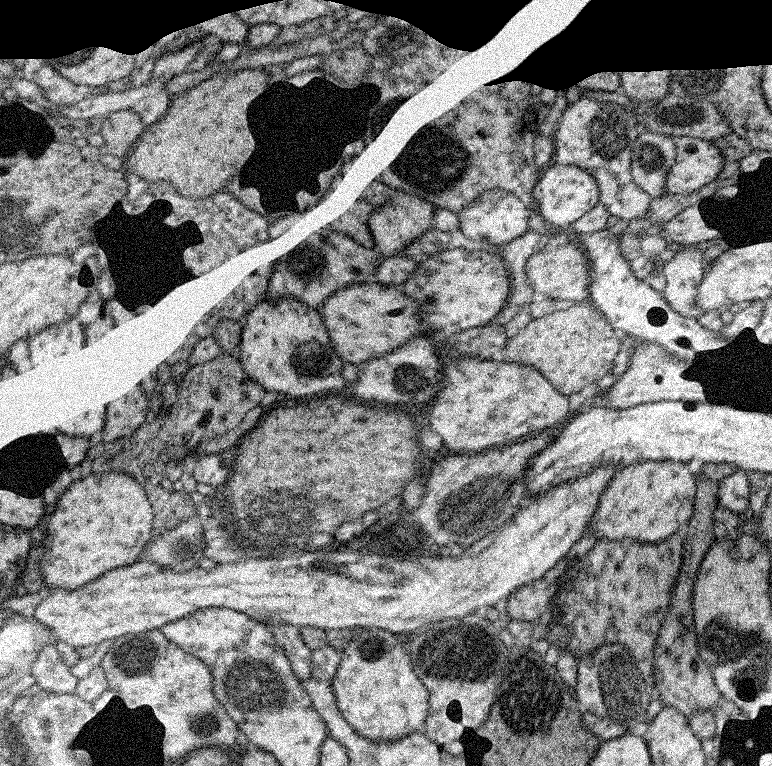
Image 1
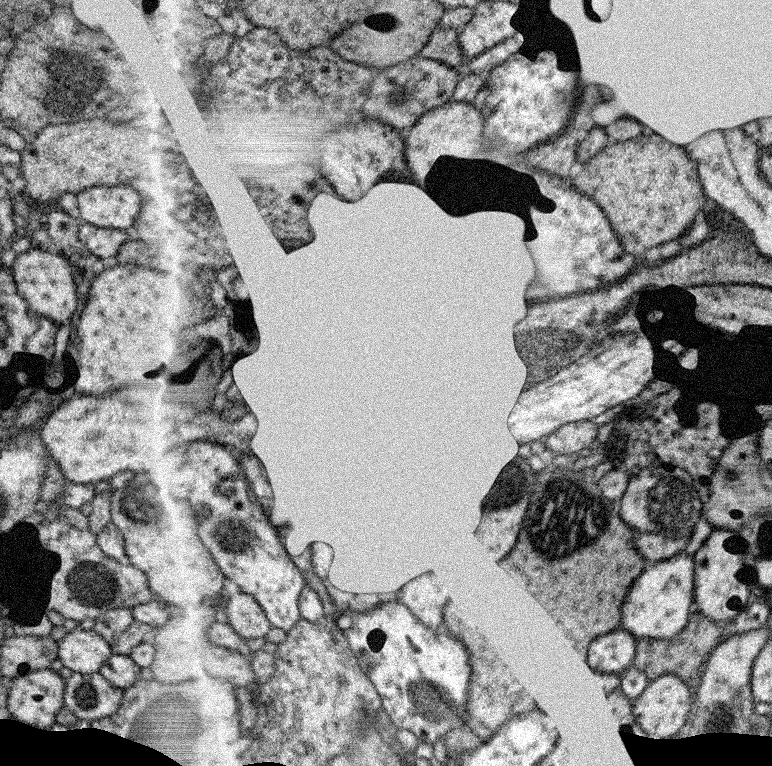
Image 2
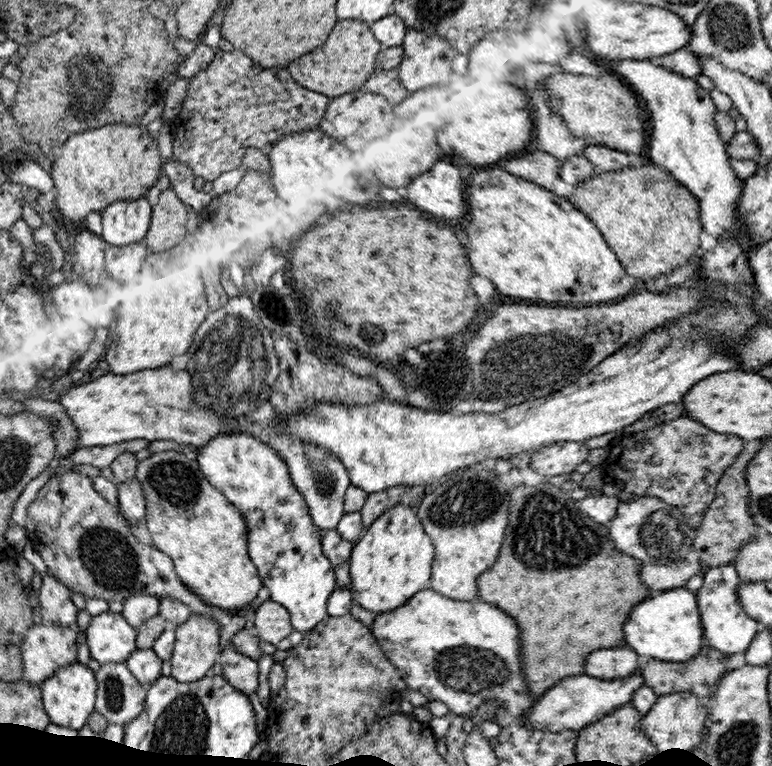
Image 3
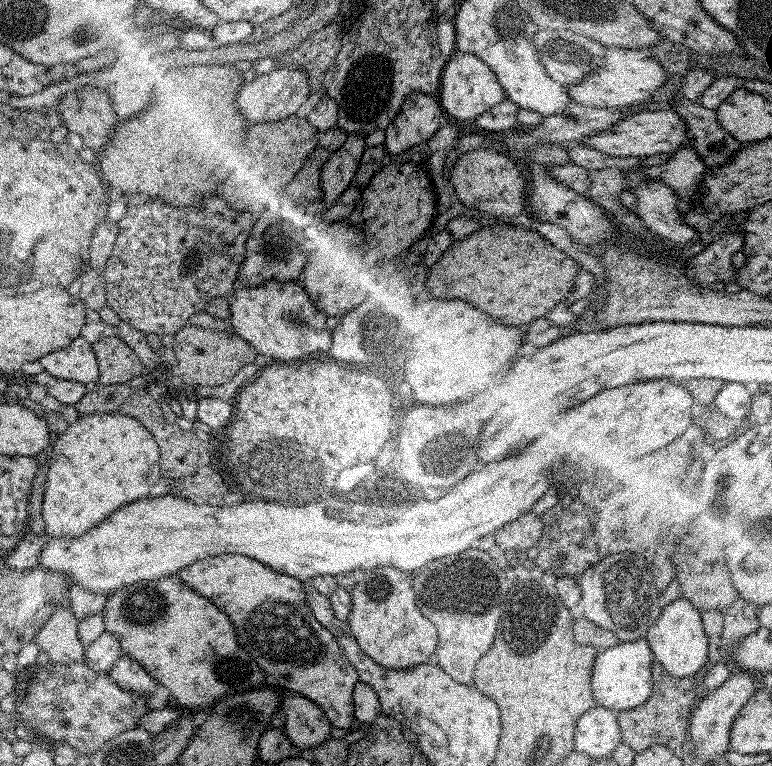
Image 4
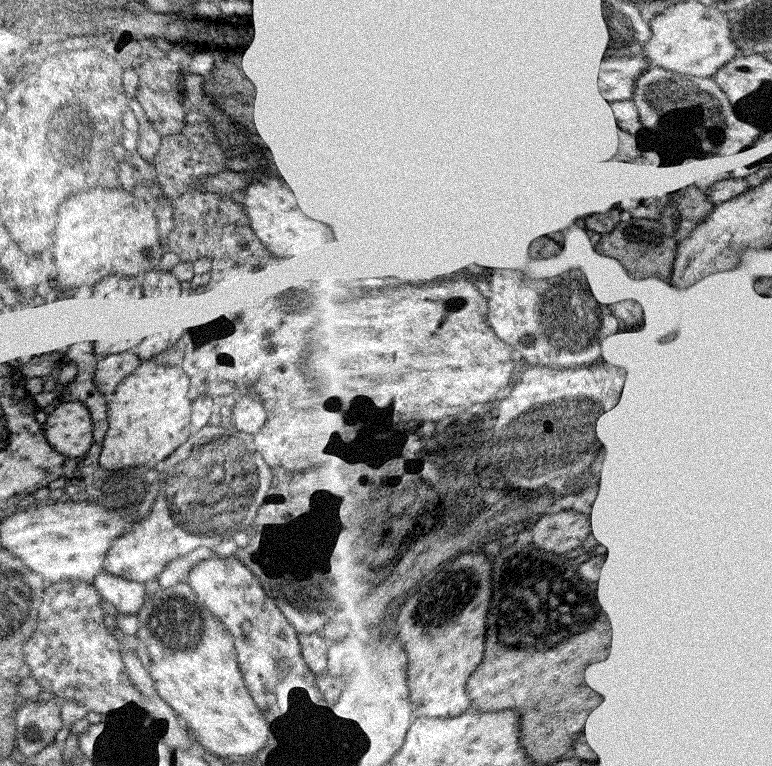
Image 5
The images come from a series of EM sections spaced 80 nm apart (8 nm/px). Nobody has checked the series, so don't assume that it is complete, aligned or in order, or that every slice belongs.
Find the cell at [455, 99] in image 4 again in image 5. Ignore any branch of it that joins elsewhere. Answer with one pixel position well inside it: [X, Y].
[602, 80]

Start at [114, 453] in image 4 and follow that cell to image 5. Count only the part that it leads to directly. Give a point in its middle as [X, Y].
[150, 411]

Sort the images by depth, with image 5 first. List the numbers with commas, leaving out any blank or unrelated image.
5, 3, 2, 1, 4

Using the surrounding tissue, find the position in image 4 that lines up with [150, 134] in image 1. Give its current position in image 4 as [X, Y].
[128, 127]

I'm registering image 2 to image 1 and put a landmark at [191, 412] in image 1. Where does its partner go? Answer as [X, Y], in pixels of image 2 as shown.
[268, 210]

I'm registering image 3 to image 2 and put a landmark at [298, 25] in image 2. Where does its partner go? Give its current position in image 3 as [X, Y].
[259, 51]

